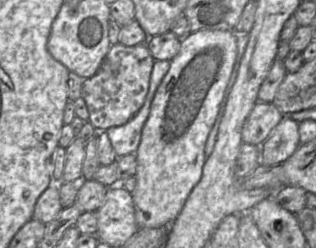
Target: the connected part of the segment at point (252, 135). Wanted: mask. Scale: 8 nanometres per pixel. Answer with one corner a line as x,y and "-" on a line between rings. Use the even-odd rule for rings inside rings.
257,102
242,129
243,143
261,146
284,115
273,103

